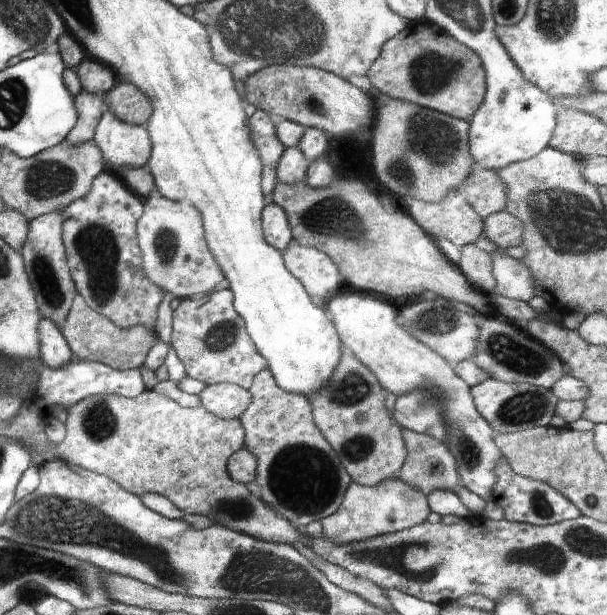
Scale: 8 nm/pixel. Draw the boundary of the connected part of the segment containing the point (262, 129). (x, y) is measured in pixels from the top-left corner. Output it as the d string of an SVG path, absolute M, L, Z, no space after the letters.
M257 109L250 116L249 130L262 162L262 190L271 198L271 192L276 184L276 167L286 146L283 146L275 136L274 118L267 116L261 109Z

